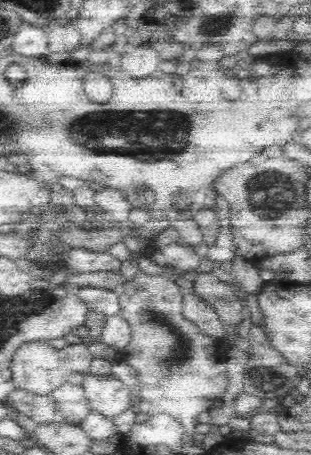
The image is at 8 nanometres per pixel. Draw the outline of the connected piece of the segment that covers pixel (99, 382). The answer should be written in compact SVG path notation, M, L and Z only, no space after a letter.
M87 372L82 385L91 410L107 418L112 419L130 408L130 388L112 374L97 376Z

